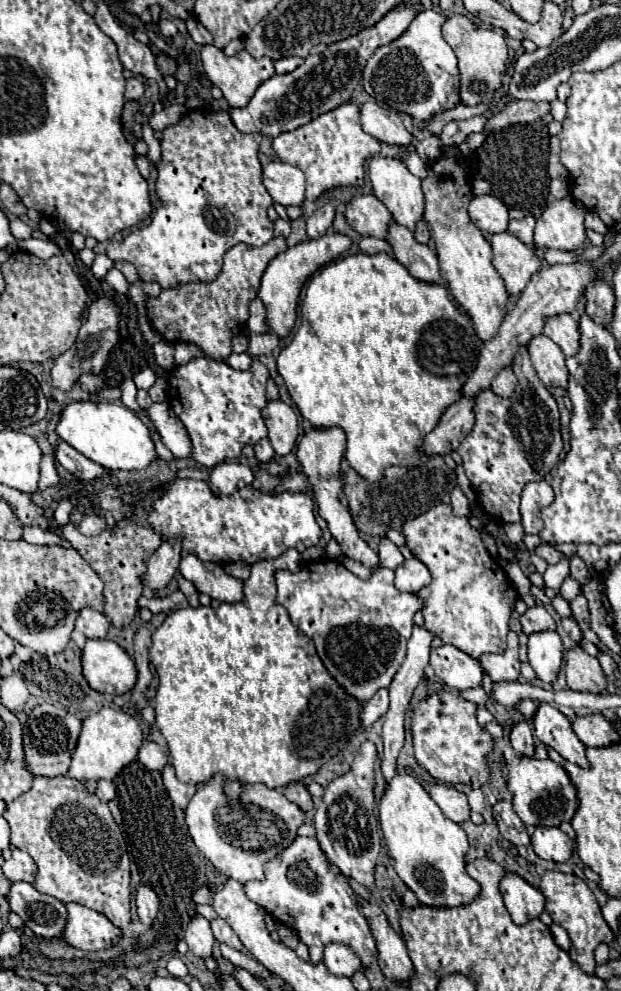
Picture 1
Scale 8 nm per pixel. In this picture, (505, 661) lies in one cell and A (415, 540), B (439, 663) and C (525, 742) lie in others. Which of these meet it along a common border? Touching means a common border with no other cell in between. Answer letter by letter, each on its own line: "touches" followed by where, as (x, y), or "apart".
A: touches (497, 653)
B: touches (481, 665)
C: apart

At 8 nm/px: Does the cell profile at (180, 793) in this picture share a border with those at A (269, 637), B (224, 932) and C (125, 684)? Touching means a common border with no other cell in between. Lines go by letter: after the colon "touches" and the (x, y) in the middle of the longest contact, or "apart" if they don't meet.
A: touches (178, 777)
B: apart
C: apart

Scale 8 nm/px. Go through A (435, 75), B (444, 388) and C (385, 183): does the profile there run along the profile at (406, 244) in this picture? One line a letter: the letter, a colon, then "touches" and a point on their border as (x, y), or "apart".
A: apart
B: touches (412, 275)
C: touches (404, 226)

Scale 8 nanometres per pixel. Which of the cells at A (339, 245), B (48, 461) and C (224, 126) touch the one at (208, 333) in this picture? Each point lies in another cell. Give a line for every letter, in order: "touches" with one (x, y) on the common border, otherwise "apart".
A: touches (265, 268)
B: apart
C: touches (221, 266)

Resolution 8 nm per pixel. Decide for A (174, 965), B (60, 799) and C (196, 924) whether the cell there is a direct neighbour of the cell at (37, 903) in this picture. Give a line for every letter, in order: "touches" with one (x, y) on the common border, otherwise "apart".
A: apart
B: touches (48, 894)
C: apart

